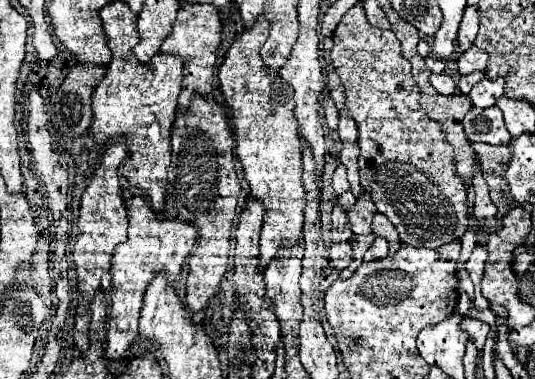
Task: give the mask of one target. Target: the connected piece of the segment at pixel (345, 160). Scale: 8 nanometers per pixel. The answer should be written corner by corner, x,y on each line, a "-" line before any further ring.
343,143
341,149
341,163
347,167
347,179
351,183
351,193
359,197
363,193
359,185
359,171
357,171
357,157
359,157
359,145
357,143

